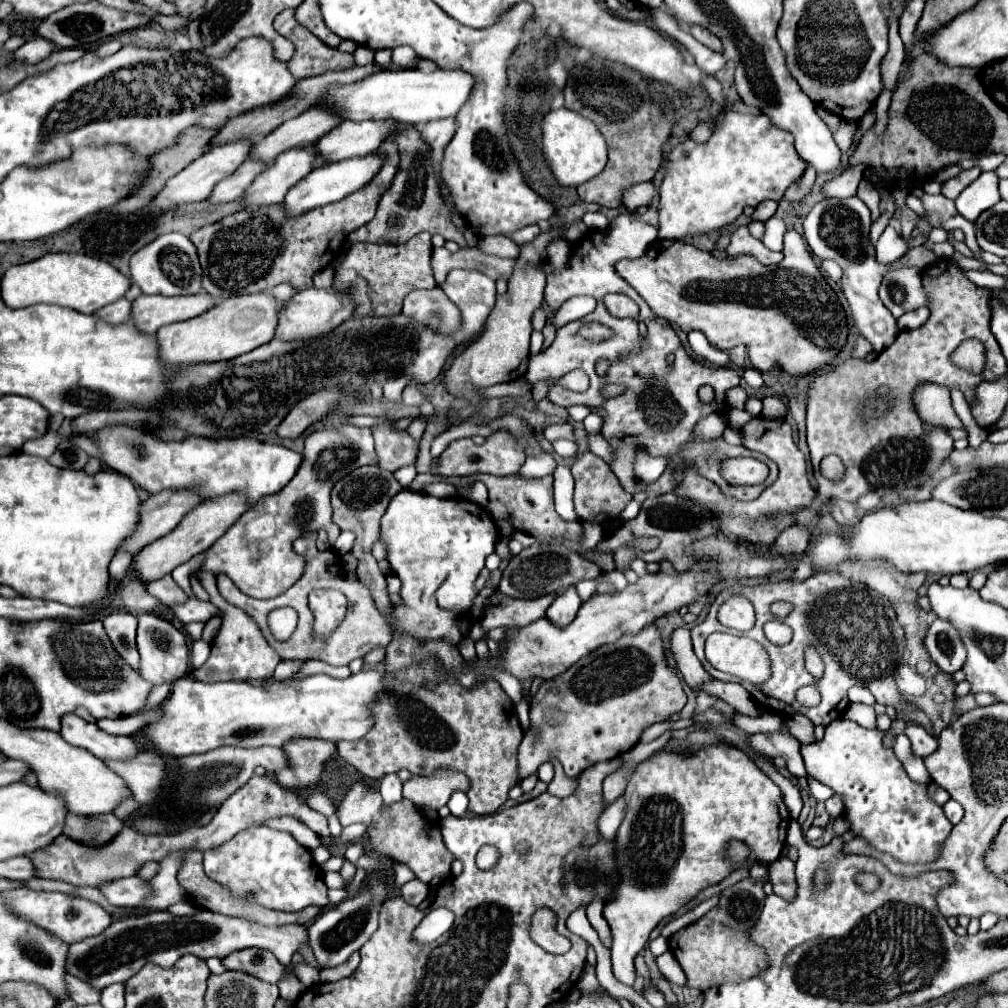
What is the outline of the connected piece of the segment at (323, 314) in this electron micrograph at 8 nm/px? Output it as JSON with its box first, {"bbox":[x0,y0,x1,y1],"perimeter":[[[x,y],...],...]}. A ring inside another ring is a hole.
{"bbox":[276,288,352,342],"perimeter":[[[308,288],[290,298],[290,302],[282,304],[278,312],[278,326],[276,326],[276,340],[294,342],[294,340],[314,340],[320,336],[330,334],[334,328],[338,328],[342,322],[346,322],[352,316],[352,298],[346,294],[336,294],[336,290],[318,290]]]}

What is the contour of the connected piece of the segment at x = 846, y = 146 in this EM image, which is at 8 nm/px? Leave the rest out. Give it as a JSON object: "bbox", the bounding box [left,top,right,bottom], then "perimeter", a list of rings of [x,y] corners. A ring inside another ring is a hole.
{"bbox":[832,120,856,152],"perimeter":[[[842,120],[842,122],[840,122],[840,126],[838,126],[838,130],[832,134],[832,136],[834,136],[834,142],[838,144],[838,148],[840,148],[842,152],[850,150],[854,126],[856,126],[856,122],[850,122],[850,120],[846,122],[846,120]]]}

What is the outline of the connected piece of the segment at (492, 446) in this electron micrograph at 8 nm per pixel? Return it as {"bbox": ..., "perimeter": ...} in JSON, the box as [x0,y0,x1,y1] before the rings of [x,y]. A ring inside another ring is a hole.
{"bbox":[436,428,526,476],"perimeter":[[[500,428],[492,436],[488,436],[486,442],[480,444],[480,446],[474,444],[470,438],[450,442],[450,446],[440,454],[436,472],[440,476],[472,476],[472,474],[478,474],[478,472],[508,476],[508,474],[516,474],[522,468],[524,458],[526,458],[524,448],[516,442],[516,438],[508,432],[508,428]]]}

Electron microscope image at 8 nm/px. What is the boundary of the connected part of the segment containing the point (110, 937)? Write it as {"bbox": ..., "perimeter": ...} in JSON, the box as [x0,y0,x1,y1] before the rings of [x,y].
{"bbox":[66,910,308,990],"perimeter":[[[200,910],[196,916],[174,916],[170,912],[148,912],[138,918],[114,920],[100,936],[72,942],[66,954],[66,972],[102,990],[114,982],[126,982],[146,962],[172,966],[180,956],[194,954],[200,958],[224,958],[242,948],[270,950],[280,964],[290,964],[300,944],[308,942],[306,926],[264,926],[240,916],[224,916],[210,910]]]}

